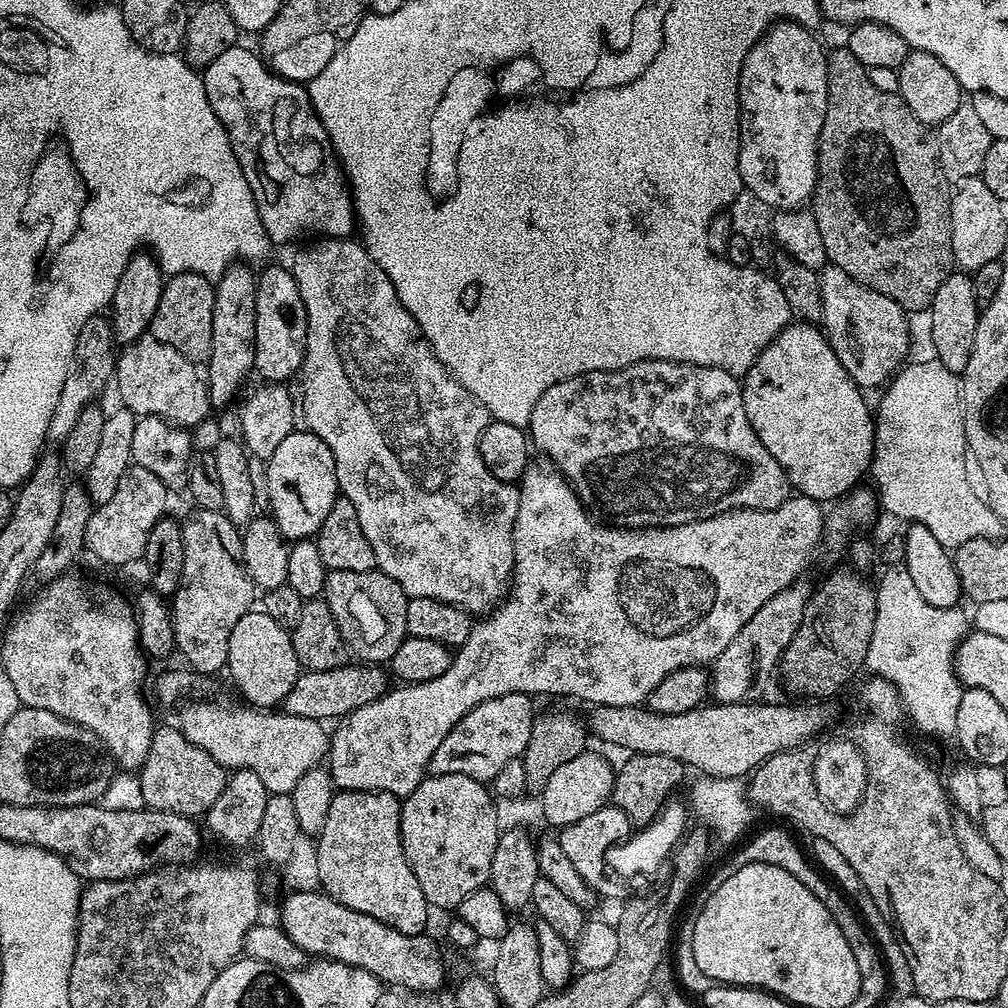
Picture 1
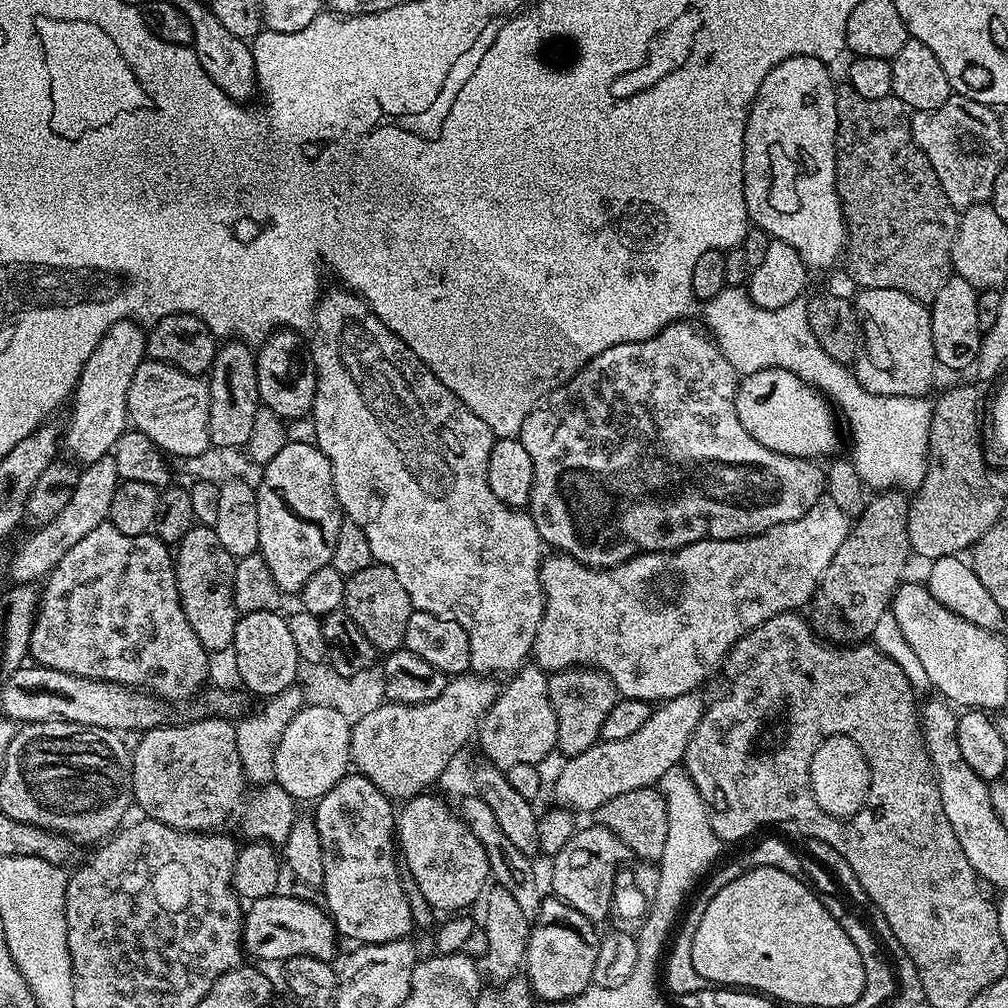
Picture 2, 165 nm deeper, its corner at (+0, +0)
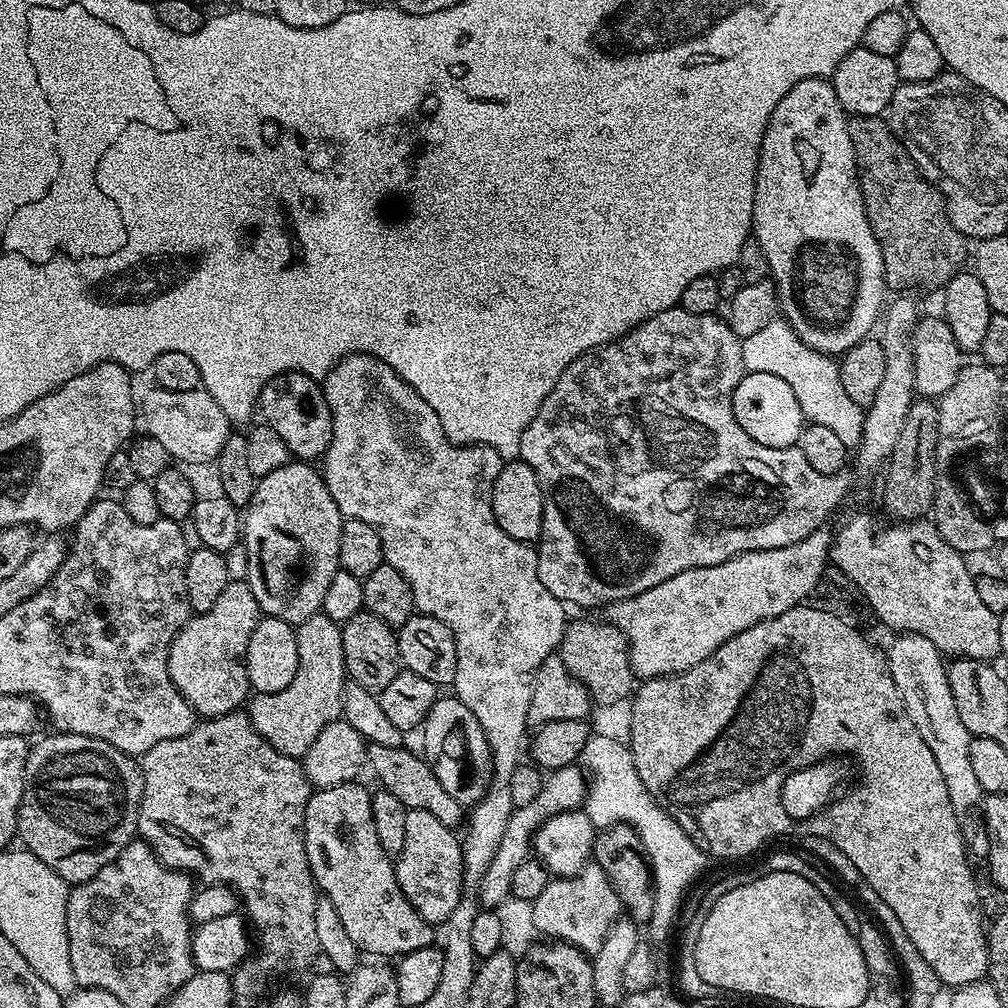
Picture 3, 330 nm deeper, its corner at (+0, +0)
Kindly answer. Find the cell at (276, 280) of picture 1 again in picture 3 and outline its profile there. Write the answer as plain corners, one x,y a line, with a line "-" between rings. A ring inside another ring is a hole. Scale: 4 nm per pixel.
283,372
260,391
259,411
264,411
263,419
286,442
289,453
300,462
316,462
327,452
332,441
332,415
324,397
321,381
304,372

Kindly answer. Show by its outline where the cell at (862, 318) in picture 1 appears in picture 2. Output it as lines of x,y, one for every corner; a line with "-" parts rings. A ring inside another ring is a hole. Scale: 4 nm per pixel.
860,288
857,293
854,307
860,317
862,351
854,361
856,381
875,396
924,396
938,373
929,305
925,301
910,298
910,294
902,294
902,290

